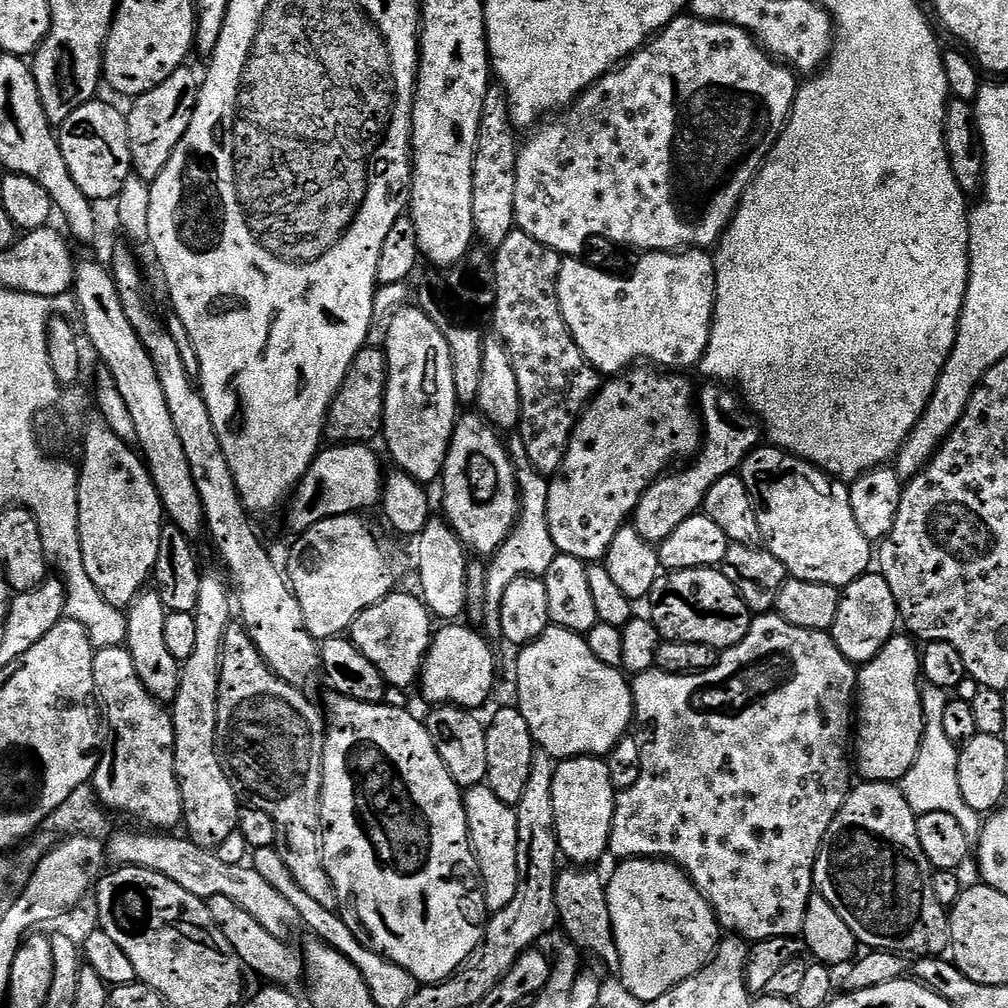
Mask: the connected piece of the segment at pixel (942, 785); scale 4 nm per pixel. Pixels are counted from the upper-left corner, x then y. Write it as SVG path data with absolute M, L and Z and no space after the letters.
M925 683L920 693L924 711L924 737L918 754L914 758L914 766L910 766L910 770L902 781L904 797L912 811L917 814L921 812L954 814L954 818L962 822L962 830L966 830L969 841L979 841L982 816L970 806L966 806L966 798L962 798L962 790L958 786L958 762L960 761L958 745L950 742L950 738L946 738L946 729L942 726L942 713L946 711L950 699L949 693L930 683Z

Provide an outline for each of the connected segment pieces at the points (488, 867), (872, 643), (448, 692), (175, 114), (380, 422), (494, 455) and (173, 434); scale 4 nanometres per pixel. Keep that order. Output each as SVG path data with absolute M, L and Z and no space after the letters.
M487 783L479 784L477 788L467 789L463 793L468 836L472 839L472 851L476 854L476 861L480 863L480 878L486 898L489 913L502 910L514 902L514 894L518 890L518 818L513 805L502 802L494 790L488 788Z
M865 574L842 589L838 618L834 618L830 635L838 650L842 650L853 666L863 666L874 659L882 646L886 646L886 642L897 631L896 624L898 628L894 594L890 594L886 578L879 574Z
M452 622L435 633L418 681L424 687L424 696L429 705L455 704L457 708L480 710L492 696L496 684L496 656L492 648L472 628L463 628L463 623Z
M181 66L166 78L154 90L135 97L131 101L132 109L127 109L128 137L130 138L130 154L132 155L132 171L145 182L151 182L166 170L166 162L170 162L170 154L182 142L186 130L190 126L190 118L194 118L196 103L200 97L201 77L189 66Z
M365 346L354 358L340 392L328 411L328 422L324 426L325 437L333 445L368 444L375 436L379 437L384 430L384 399L387 385L388 359L384 356L383 348Z
M461 415L452 434L452 443L448 446L448 457L442 473L443 515L464 543L465 549L480 558L491 558L502 547L504 540L516 527L521 511L517 468L505 441L500 439L501 433L483 416Z
M81 259L76 265L75 292L80 303L80 316L84 319L83 335L88 335L93 350L100 355L99 363L114 374L114 382L130 410L130 418L134 418L136 444L158 490L167 519L177 524L190 538L196 538L206 528L198 486L194 484L194 474L190 474L190 462L186 462L178 430L170 419L158 370L154 370L154 362L142 338L138 338L134 326L130 326L130 318L126 318L126 310L122 310L122 298L111 271L105 265L103 268L92 260Z

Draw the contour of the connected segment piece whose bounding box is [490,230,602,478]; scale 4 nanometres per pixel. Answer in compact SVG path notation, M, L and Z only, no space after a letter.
M519 230L512 232L510 238L506 238L506 242L502 242L502 246L494 252L496 290L494 303L490 308L492 324L496 327L493 328L495 335L499 336L506 346L510 362L514 366L514 374L518 377L518 394L522 398L518 437L525 444L533 470L547 478L559 472L580 415L602 387L601 373L593 368L592 363L582 354L582 350L578 350L578 342L574 342L560 309L558 274L561 263L559 252L542 246L542 242L534 242L530 234Z

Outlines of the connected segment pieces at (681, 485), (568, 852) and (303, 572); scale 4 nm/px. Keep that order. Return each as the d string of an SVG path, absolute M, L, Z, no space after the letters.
M719 382L705 383L705 388L698 392L698 411L702 421L702 443L698 455L691 462L685 463L681 472L669 470L663 476L659 476L654 483L647 488L638 502L635 512L630 521L631 527L646 538L646 542L660 545L686 518L697 515L703 509L706 493L710 491L710 486L718 482L718 478L726 478L733 475L739 469L740 463L755 450L762 440L762 425L755 415L746 407L743 399L731 387Z
M569 756L556 764L554 774L554 818L556 837L563 859L576 866L592 866L608 852L618 789L610 782L610 770L603 759Z
M360 514L351 516L331 516L295 537L296 545L288 556L286 579L292 585L292 592L302 606L302 616L306 618L306 628L317 642L323 642L332 636L344 636L353 622L370 606L382 602L397 587L396 576L392 573L392 564L384 553L382 545L376 541L374 533L368 529L365 517Z

